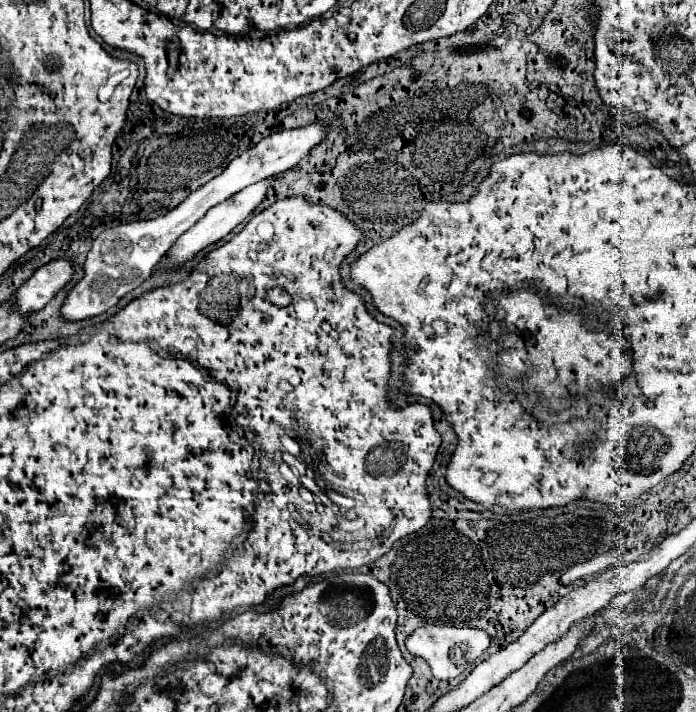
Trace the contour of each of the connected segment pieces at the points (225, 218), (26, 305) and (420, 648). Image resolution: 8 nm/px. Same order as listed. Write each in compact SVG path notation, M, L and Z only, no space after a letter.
M272 176L272 178L266 178L266 180L260 180L260 182L252 184L252 186L246 186L242 192L234 194L230 200L226 200L226 202L222 202L222 204L210 208L208 214L206 214L204 218L200 218L200 220L196 222L196 226L192 226L188 232L184 232L184 234L176 240L176 244L170 248L170 252L168 252L170 262L172 262L172 264L182 264L182 262L186 262L188 258L192 258L194 254L198 254L200 250L204 250L208 244L214 244L214 242L218 242L220 238L224 238L226 234L230 234L230 232L232 232L236 226L240 226L250 214L254 214L256 206L268 196L268 192L274 188L274 184L276 184L276 178L274 178L274 176Z
M60 258L44 264L34 272L34 276L18 288L14 302L22 312L42 310L58 290L62 290L74 276L74 260Z
M426 624L414 630L406 638L406 648L412 656L420 656L428 662L434 678L438 680L452 680L460 676L468 666L476 662L478 656L490 646L490 636L484 630L474 630L474 628L454 628L454 626L436 626L436 624Z

